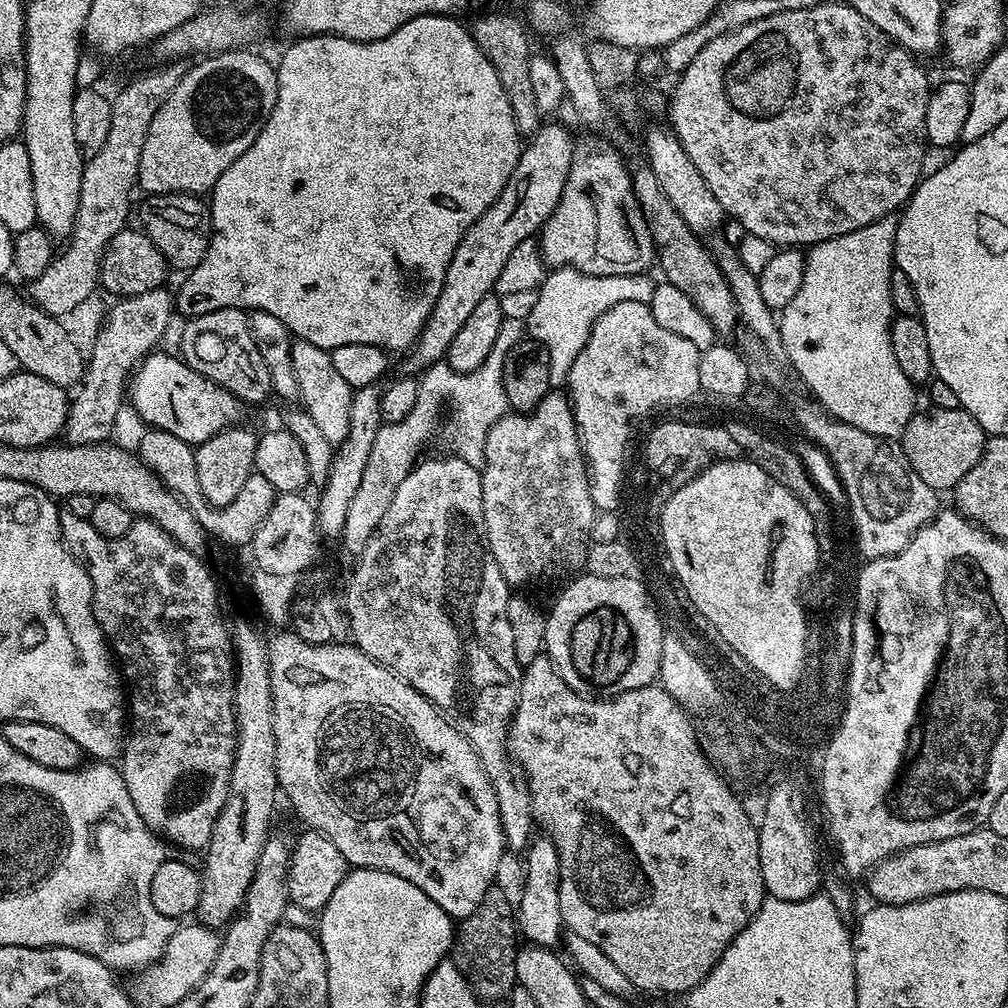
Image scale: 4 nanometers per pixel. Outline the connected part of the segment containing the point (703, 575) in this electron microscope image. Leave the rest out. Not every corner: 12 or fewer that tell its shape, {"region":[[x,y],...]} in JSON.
{"region":[[741,458],[658,532],[689,603],[791,693],[818,555],[806,506]]}

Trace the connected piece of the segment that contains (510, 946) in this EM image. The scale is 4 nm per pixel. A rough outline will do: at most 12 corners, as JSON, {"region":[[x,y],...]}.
{"region":[[499,886],[459,921],[451,959],[481,1001],[517,987],[518,920]]}

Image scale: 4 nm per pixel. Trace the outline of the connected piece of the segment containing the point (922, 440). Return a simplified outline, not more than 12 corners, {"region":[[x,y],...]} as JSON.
{"region":[[965,408],[918,410],[902,447],[914,474],[955,489],[984,453]]}

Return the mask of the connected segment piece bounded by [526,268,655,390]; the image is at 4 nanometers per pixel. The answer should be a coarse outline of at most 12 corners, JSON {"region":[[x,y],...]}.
{"region":[[553,269],[526,330],[567,385],[594,321],[619,302],[651,303],[649,275]]}

